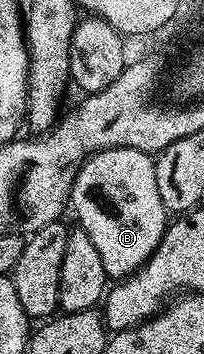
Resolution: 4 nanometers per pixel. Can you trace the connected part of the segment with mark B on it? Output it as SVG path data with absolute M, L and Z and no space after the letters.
M133 149L93 153L74 179L70 209L76 212L75 224L90 235L110 279L129 277L147 263L170 224L168 208L158 195L155 160Z

